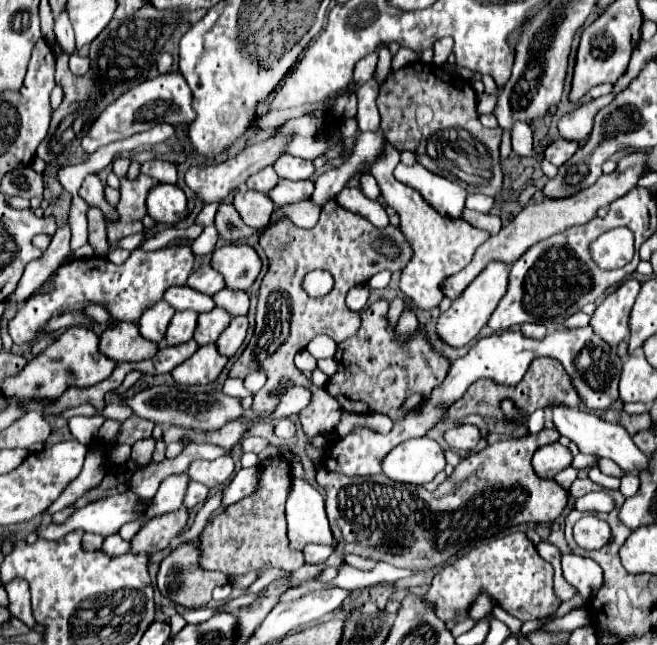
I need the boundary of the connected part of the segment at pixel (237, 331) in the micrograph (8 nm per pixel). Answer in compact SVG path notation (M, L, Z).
M236 316L232 318L232 322L228 324L228 328L220 334L220 338L216 340L218 352L226 358L232 358L236 354L236 350L240 348L240 344L244 342L248 330L248 318L246 316Z

